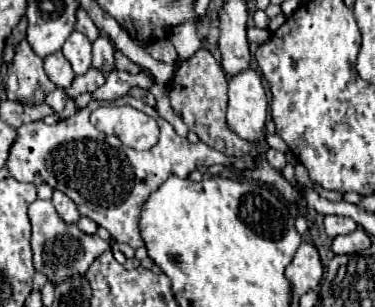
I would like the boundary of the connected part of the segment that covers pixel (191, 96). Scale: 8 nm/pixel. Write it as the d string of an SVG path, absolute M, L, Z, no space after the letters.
M201 47L187 63L181 63L177 67L177 73L167 89L175 113L181 115L187 127L195 131L201 141L217 149L221 149L223 143L223 153L227 155L257 155L255 145L247 143L245 139L239 139L239 135L235 135L235 131L231 131L227 125L227 79L219 63L205 47Z

